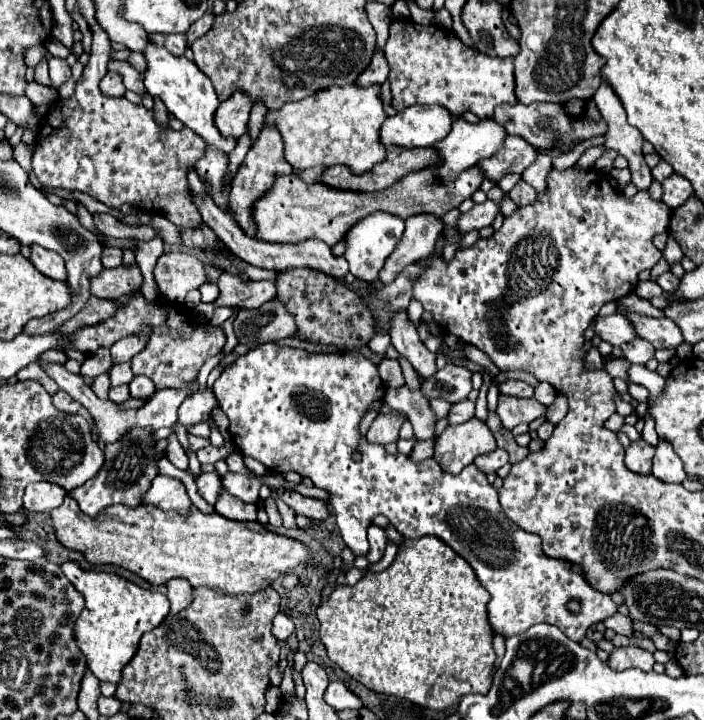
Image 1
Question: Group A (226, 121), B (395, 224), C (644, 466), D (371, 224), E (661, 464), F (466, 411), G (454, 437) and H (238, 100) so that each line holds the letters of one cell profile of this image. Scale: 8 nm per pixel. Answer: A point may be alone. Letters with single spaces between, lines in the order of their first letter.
A H
B D
C
E
F
G

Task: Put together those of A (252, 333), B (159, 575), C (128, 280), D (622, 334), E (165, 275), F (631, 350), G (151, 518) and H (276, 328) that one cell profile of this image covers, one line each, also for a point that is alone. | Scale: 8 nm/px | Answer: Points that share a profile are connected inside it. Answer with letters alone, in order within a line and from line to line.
A H
B G
C
D
E
F

